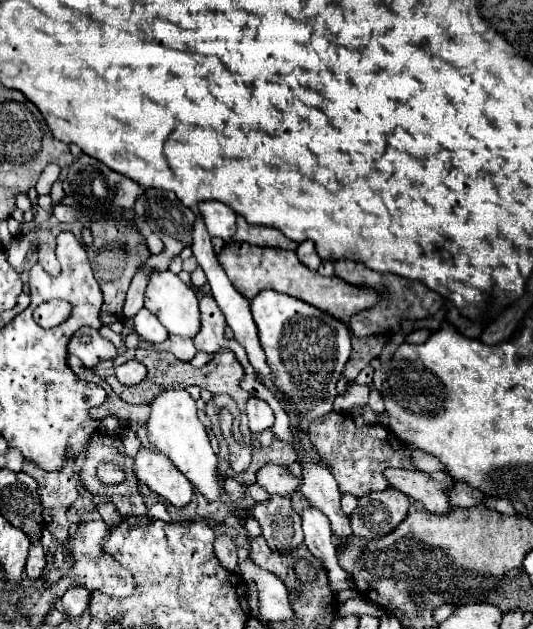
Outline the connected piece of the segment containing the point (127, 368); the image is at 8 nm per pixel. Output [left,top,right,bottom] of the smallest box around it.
[115,359,147,385]

